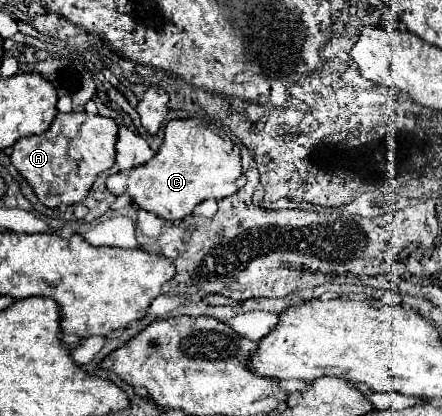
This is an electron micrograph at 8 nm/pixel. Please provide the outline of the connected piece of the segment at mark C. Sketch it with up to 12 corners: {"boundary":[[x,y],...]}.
{"boundary":[[175,119],[155,157],[113,195],[179,221],[237,191],[239,147]]}

